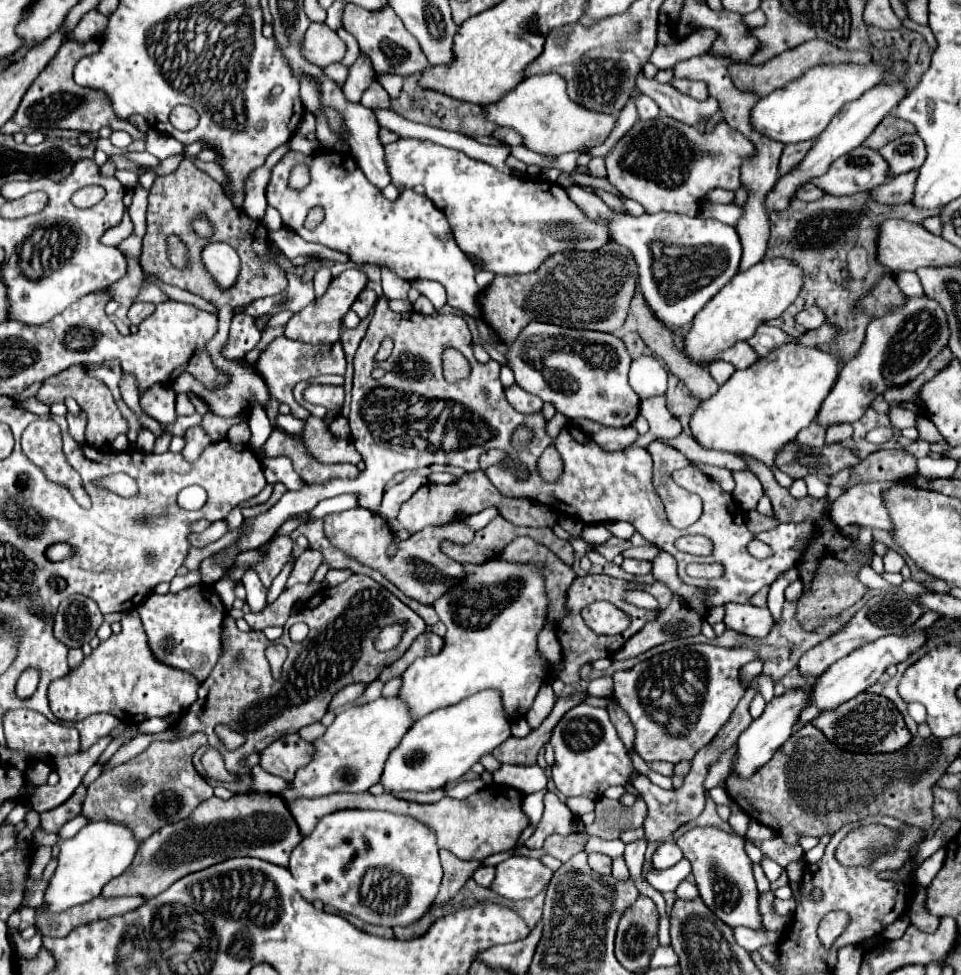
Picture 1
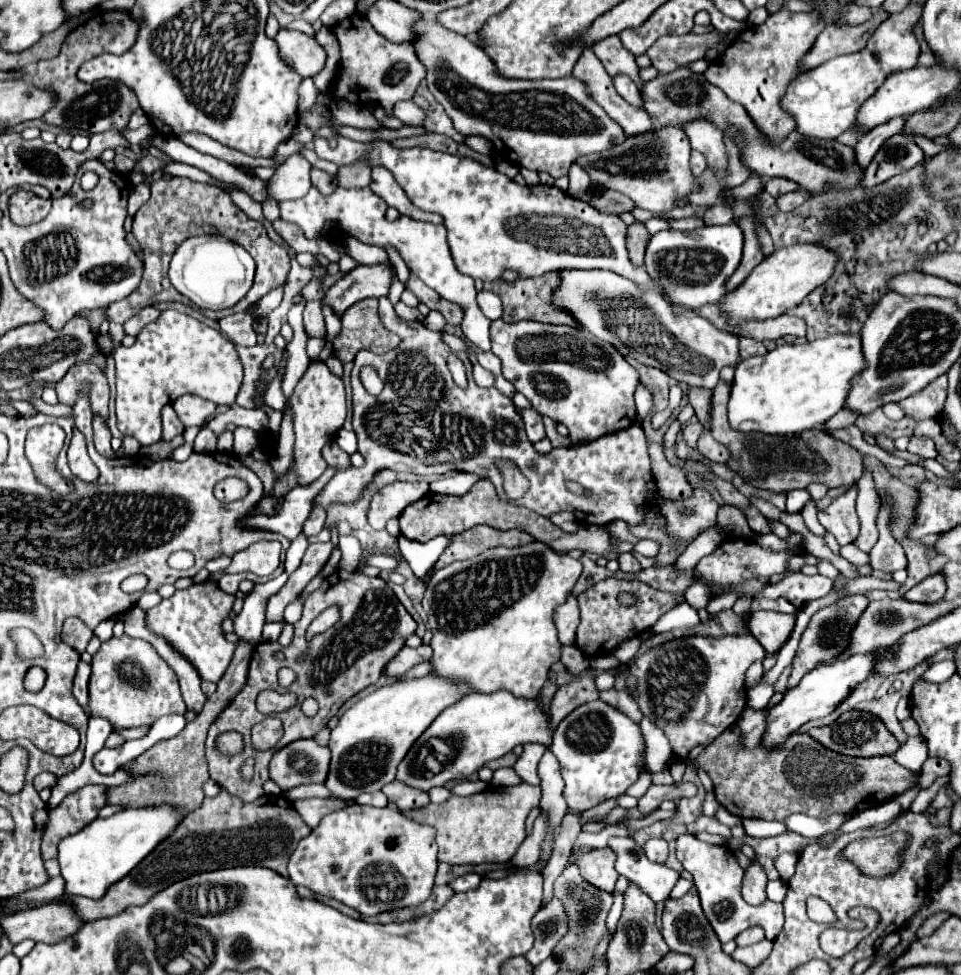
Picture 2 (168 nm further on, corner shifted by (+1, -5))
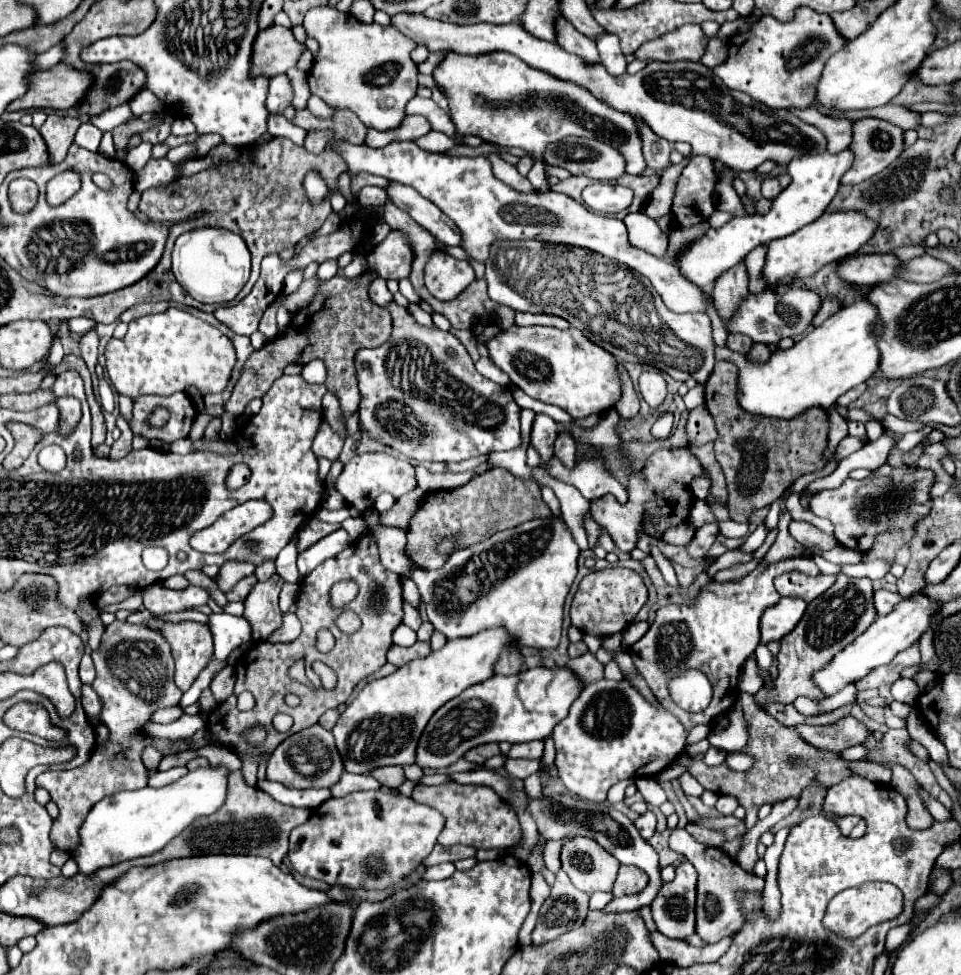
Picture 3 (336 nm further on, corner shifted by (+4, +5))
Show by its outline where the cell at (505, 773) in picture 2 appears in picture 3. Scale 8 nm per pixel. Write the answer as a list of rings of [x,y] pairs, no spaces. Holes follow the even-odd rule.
[[[507,757],[505,759],[505,771],[511,775],[511,777],[515,777],[515,779],[527,779],[529,775],[533,775],[533,773],[537,773],[539,771],[539,759],[537,761],[527,761],[527,759],[511,759],[511,757]]]

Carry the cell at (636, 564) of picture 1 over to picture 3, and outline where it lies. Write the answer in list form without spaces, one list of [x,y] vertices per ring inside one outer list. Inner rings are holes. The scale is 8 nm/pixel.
[[[659,449],[647,459],[641,473],[631,475],[631,483],[627,489],[629,501],[625,505],[619,505],[613,495],[605,495],[591,501],[591,515],[601,527],[607,529],[613,543],[623,553],[631,553],[637,543],[637,531],[643,529],[643,515],[651,515],[649,531],[663,531],[663,527],[673,527],[687,521],[693,503],[687,485],[695,475],[701,475],[701,463],[689,449]]]

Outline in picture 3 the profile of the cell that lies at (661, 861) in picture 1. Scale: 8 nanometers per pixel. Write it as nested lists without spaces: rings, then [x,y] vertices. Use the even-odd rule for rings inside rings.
[[[647,811],[645,815],[641,815],[637,821],[635,821],[635,827],[637,831],[641,833],[641,837],[645,841],[649,841],[653,835],[655,835],[655,815],[651,811]]]

